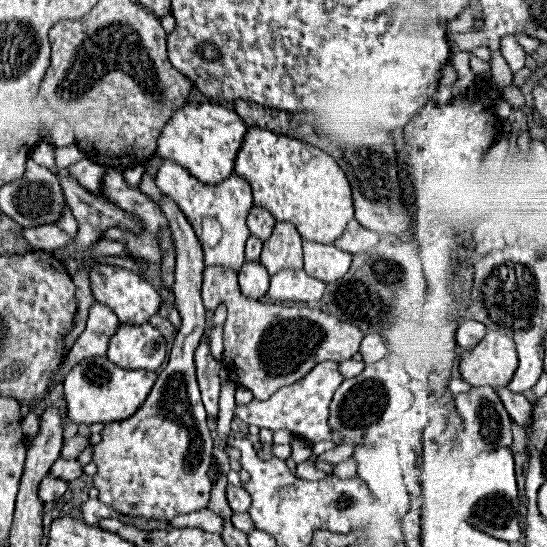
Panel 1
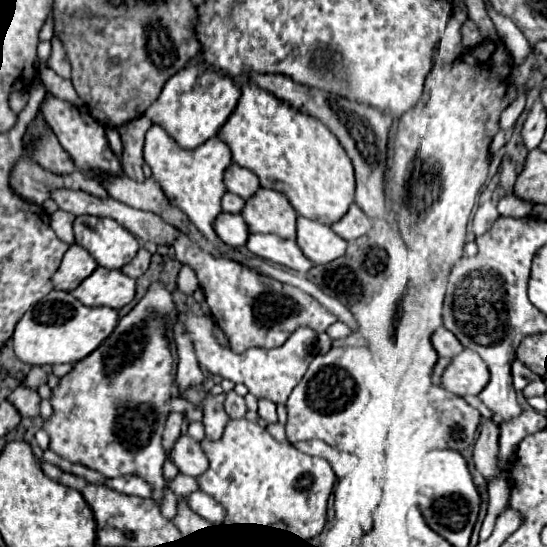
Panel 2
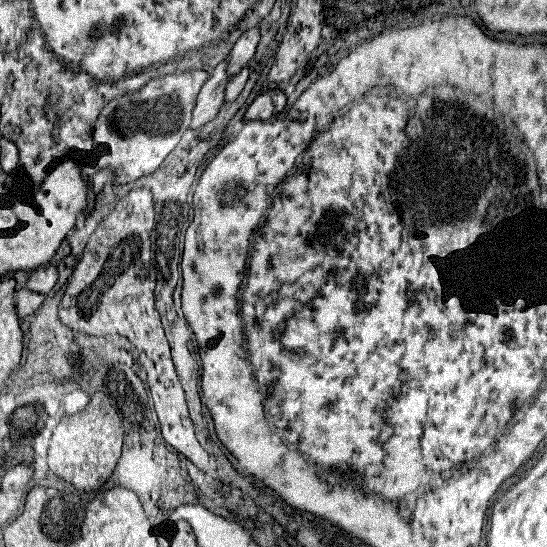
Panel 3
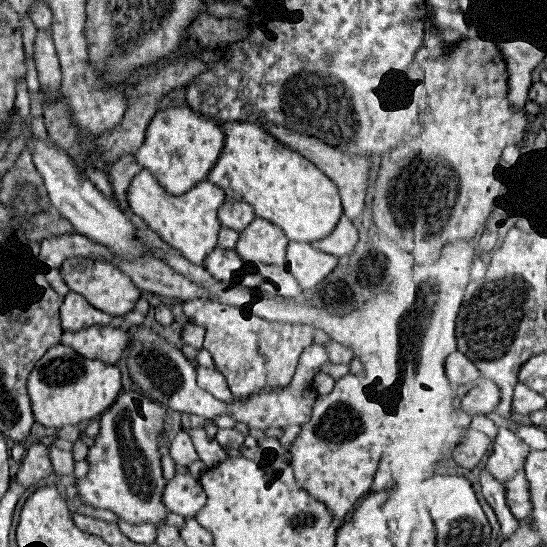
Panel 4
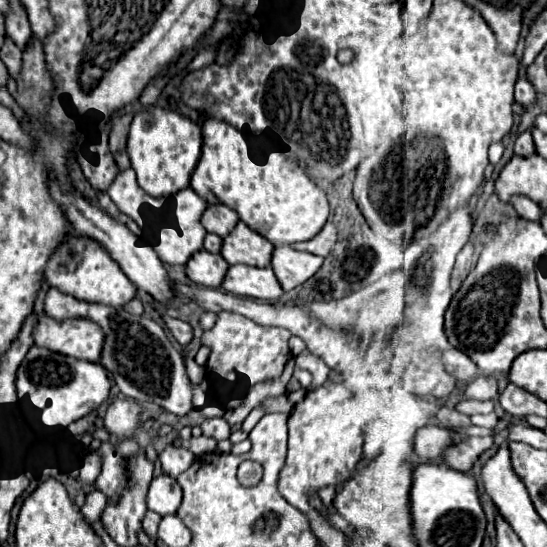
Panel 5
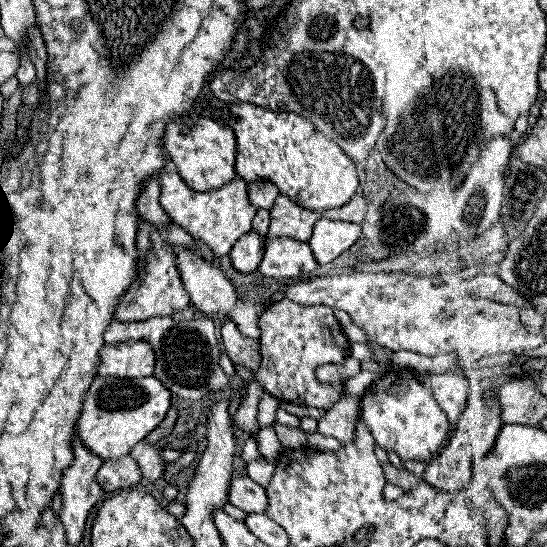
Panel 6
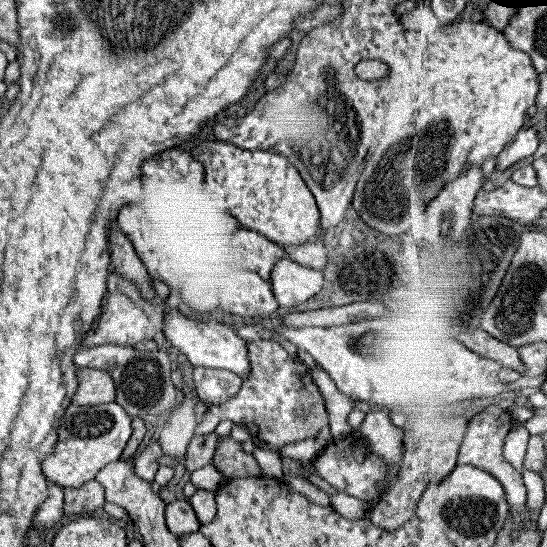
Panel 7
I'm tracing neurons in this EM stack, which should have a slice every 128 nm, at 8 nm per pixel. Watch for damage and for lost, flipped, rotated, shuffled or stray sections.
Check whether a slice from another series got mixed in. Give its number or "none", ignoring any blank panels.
3

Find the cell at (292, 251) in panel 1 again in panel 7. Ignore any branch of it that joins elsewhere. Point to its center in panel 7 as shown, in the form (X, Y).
(250, 250)

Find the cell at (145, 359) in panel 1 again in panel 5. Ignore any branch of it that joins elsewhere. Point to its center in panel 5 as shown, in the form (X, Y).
(81, 340)

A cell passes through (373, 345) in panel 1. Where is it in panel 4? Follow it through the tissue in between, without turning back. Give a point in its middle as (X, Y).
(340, 355)

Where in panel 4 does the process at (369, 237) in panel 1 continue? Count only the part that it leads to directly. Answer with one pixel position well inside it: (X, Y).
(342, 243)

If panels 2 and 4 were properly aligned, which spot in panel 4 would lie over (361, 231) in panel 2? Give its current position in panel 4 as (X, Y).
(358, 247)

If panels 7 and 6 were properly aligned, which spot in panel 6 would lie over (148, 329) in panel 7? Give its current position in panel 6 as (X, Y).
(184, 300)

